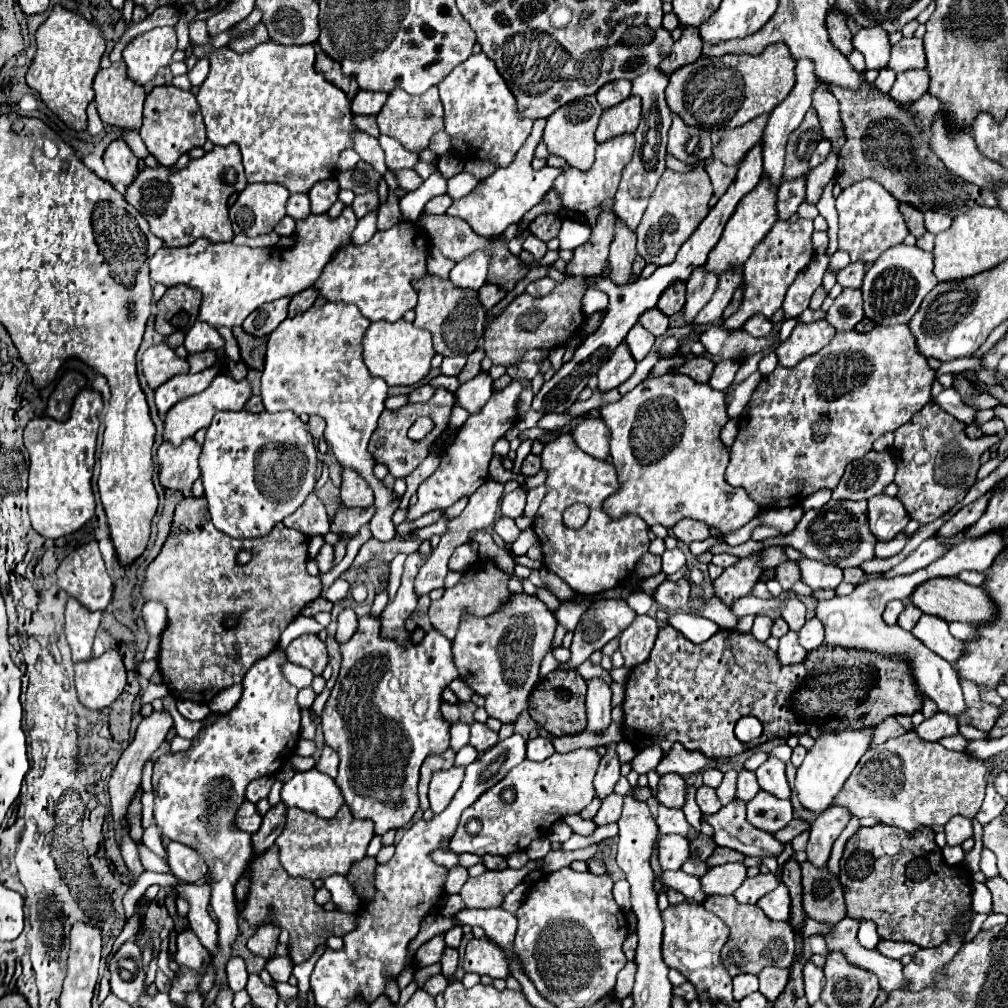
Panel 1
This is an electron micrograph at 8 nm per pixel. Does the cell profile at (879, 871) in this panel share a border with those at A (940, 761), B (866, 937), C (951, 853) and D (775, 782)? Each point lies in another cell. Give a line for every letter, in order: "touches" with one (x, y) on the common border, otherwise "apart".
A: touches (905, 829)
B: touches (874, 924)
C: touches (948, 863)
D: apart

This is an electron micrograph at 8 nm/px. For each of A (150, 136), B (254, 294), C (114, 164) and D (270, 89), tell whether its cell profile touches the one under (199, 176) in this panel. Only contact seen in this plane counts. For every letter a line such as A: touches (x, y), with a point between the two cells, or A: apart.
A: touches (166, 165)
B: touches (195, 240)
C: touches (133, 179)
D: touches (240, 156)

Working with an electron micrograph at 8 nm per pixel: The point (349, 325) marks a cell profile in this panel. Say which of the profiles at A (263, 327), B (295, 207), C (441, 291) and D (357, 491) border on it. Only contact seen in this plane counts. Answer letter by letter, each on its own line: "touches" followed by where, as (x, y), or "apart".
A: touches (276, 327)
B: apart
C: apart
D: touches (364, 480)

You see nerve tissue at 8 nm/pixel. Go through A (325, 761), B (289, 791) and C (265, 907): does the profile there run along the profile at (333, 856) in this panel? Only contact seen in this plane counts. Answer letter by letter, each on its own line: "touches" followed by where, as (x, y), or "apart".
A: apart
B: touches (315, 812)
C: touches (285, 868)

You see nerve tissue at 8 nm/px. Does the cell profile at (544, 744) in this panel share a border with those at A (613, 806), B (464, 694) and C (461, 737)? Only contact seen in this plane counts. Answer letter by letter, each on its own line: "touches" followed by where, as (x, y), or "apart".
A: apart
B: apart
C: apart

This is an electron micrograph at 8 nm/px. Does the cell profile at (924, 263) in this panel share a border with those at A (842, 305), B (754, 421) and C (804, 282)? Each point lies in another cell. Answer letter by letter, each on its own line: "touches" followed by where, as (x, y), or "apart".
A: touches (862, 302)
B: touches (893, 324)
C: apart

